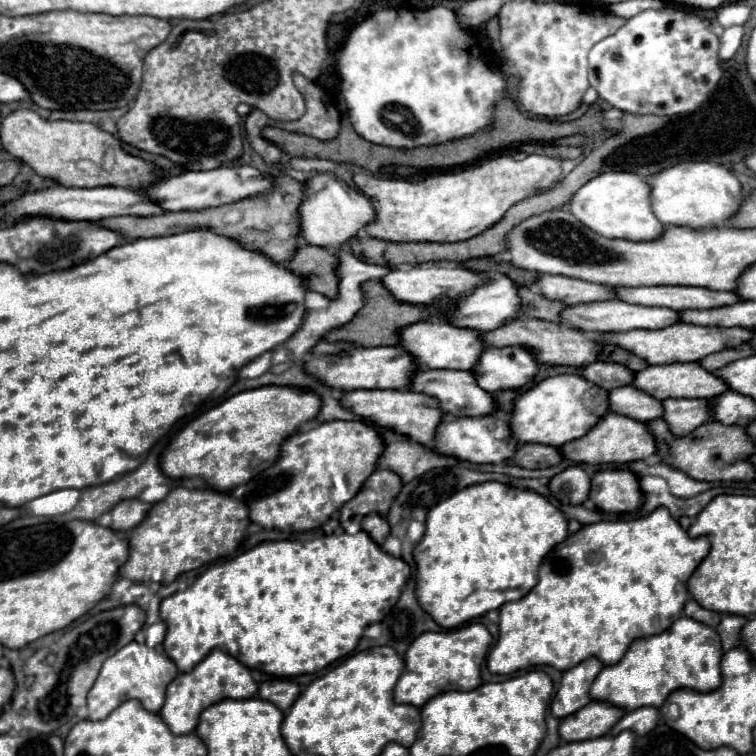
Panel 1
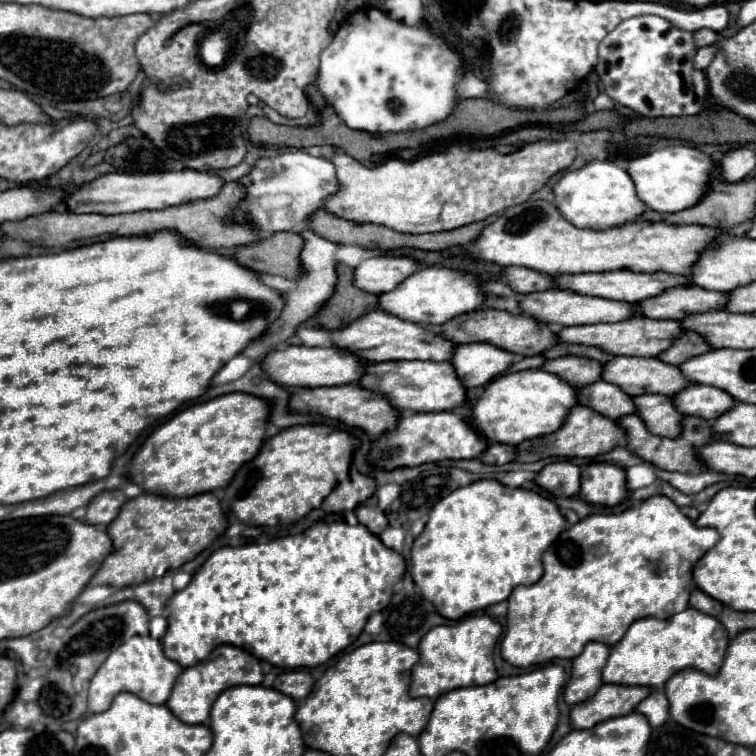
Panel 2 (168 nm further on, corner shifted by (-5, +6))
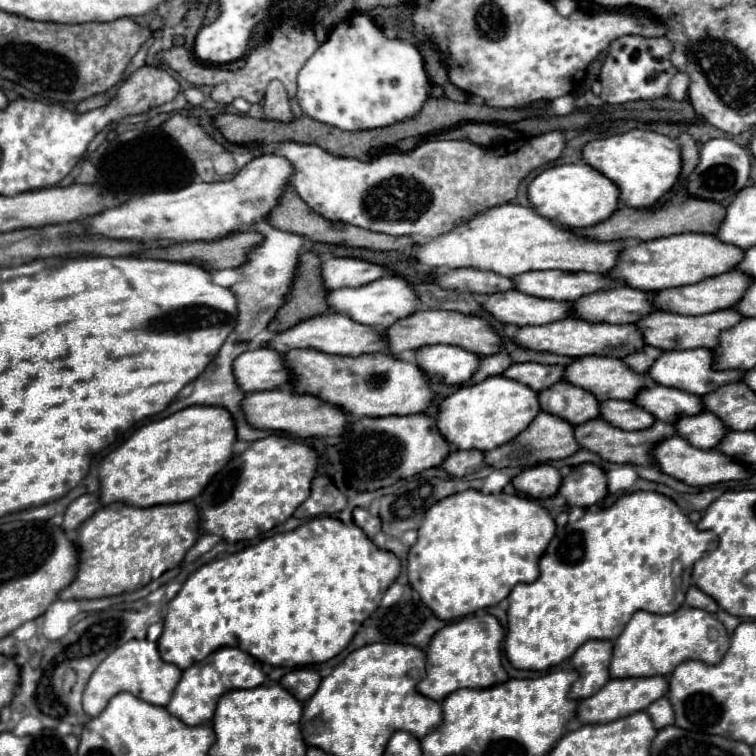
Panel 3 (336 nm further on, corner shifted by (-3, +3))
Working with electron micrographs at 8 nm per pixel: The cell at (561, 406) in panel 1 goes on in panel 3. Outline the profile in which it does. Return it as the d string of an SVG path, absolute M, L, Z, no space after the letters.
M497 375L475 385L463 385L451 395L443 397L443 401L437 405L435 425L455 449L489 451L519 435L539 411L537 393L533 389Z

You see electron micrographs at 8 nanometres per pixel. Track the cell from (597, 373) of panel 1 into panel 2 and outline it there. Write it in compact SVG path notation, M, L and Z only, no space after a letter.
M565 356L555 360L545 360L541 370L553 372L559 378L575 384L575 386L587 386L597 380L601 380L603 364L591 358L579 358L579 356Z

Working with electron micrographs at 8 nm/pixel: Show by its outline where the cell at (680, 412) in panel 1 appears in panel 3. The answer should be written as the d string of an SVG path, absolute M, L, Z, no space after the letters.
M603 401L601 415L603 421L611 421L611 425L619 425L619 429L639 431L649 429L655 423L655 417L645 409L637 407L633 401Z

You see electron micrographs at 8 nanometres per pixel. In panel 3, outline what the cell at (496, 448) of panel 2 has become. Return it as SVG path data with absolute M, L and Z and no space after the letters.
M471 449L471 451L451 451L439 467L453 477L465 477L481 463L483 463L483 453Z

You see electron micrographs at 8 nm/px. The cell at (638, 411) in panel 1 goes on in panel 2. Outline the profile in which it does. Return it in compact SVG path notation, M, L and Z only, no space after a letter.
M605 380L593 382L579 390L579 404L589 406L609 418L623 418L627 414L637 412L633 396L625 394L619 386L613 386Z

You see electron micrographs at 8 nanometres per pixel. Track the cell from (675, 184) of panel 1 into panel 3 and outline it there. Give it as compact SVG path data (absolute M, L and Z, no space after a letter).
M631 129L619 135L585 143L581 149L581 161L603 173L619 187L621 205L643 209L653 205L677 181L681 171L681 147L667 135L645 129Z

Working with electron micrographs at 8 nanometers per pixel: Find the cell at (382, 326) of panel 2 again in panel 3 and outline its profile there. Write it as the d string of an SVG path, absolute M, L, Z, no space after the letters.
M323 313L323 315L315 315L309 319L303 319L299 323L295 323L291 329L277 333L273 339L269 339L267 343L269 349L277 351L277 353L285 353L289 349L301 349L301 347L313 347L319 349L323 353L331 353L331 355L361 355L361 353L373 353L373 351L387 351L387 345L383 345L383 339L379 337L379 331L361 323L355 323L353 319L349 319L347 315L341 313Z

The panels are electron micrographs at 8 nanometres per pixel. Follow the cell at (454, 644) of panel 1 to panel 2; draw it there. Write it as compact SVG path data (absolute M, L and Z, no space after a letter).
M467 616L455 624L447 626L435 626L429 630L421 642L419 642L419 662L411 670L411 686L409 686L409 696L411 698L421 698L427 696L431 700L439 698L443 692L463 688L463 686L481 686L497 680L497 672L493 666L493 654L491 650L495 648L499 636L501 636L501 624L495 622L491 616Z

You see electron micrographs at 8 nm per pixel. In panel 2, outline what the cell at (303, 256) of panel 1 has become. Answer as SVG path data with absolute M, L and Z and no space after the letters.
M277 232L251 246L237 248L235 260L257 272L299 278L301 262L297 262L297 254L301 254L301 236L295 232Z

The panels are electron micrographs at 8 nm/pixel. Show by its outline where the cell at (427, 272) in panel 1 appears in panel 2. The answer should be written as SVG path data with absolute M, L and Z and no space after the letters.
M383 253L381 257L371 258L367 262L363 262L361 266L355 268L355 286L365 290L365 292L373 292L373 294L383 294L389 290L395 290L405 278L409 278L409 274L415 274L417 270L425 268L423 264L419 264L413 258L405 258L405 256L391 256Z

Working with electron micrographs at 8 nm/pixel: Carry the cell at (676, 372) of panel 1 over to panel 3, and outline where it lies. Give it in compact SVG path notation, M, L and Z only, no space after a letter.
M579 357L579 359L573 359L571 365L565 367L563 381L593 393L599 401L633 399L637 395L637 391L651 385L651 379L647 375L631 371L621 359L615 359L615 357Z

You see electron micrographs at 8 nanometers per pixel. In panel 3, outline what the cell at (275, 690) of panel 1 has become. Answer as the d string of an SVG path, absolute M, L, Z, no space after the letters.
M303 667L303 669L295 669L291 673L287 673L283 677L283 687L289 689L299 701L307 701L315 689L319 687L319 681L321 681L321 675L309 667Z

